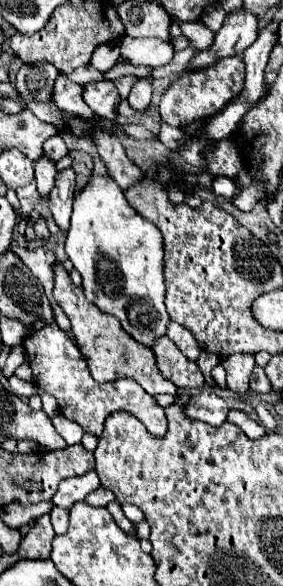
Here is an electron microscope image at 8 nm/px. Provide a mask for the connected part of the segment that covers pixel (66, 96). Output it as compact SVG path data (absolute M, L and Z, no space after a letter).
M59 74L55 80L55 88L53 88L53 102L63 112L93 116L93 112L87 108L87 104L81 98L81 92L83 92L83 86L71 82L65 74Z

